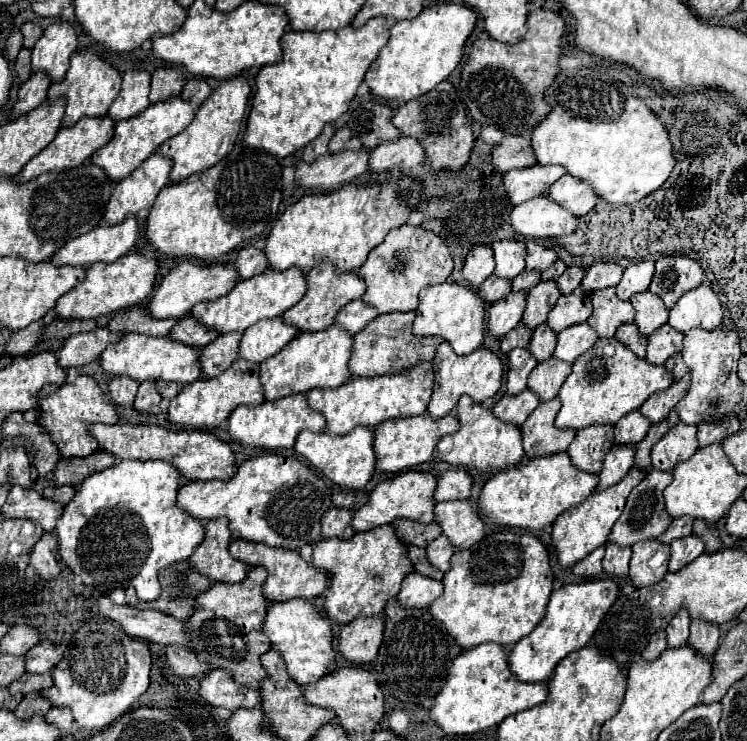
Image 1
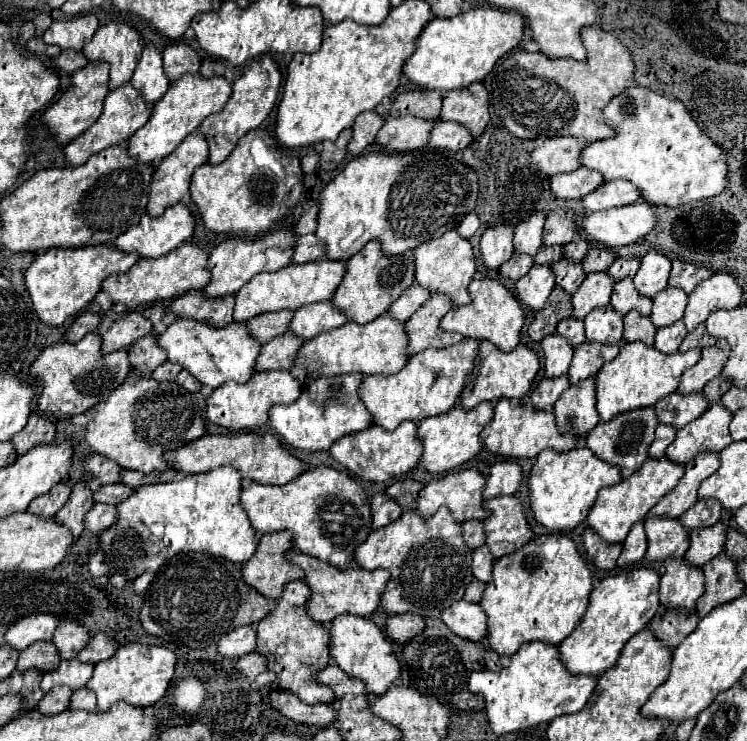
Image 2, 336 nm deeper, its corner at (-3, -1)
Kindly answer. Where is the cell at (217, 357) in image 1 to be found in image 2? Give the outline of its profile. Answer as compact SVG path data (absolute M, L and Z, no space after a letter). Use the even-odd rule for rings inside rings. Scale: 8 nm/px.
M279 335L269 343L261 345L261 355L257 355L255 371L269 371L269 369L289 369L293 365L293 357L301 349L303 341L295 335Z

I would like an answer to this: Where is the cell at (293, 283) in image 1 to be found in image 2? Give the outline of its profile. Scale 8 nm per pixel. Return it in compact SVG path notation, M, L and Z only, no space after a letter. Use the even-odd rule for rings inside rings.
M317 259L313 263L303 263L303 265L287 265L275 273L259 273L235 293L233 319L243 323L267 311L281 311L281 309L295 311L303 305L329 301L337 285L341 283L343 273L345 273L345 263L329 261L329 259Z

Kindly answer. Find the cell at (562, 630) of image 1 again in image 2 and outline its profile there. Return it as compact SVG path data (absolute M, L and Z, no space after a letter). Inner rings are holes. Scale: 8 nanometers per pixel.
M635 567L621 571L617 575L601 579L591 595L587 611L565 641L557 645L559 659L565 669L573 675L601 675L605 669L613 667L621 647L635 633L645 629L659 607L659 573L647 567Z

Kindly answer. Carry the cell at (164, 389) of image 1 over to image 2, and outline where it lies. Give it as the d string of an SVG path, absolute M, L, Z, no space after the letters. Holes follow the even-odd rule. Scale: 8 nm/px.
M185 369L179 373L177 383L179 383L181 387L185 387L189 393L197 393L197 391L201 389L201 383L199 383L193 375L189 375L189 371L185 371Z

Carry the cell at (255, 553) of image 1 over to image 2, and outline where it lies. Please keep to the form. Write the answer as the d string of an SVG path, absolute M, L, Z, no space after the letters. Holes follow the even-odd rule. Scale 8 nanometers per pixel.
M287 551L285 559L299 565L305 573L305 583L311 589L309 603L305 605L307 615L311 615L319 623L329 623L333 617L341 613L351 613L351 615L371 615L377 605L379 597L385 589L385 583L389 581L389 573L385 569L357 569L357 567L347 567L347 569L335 569L333 565L315 559L311 555L299 553L299 551Z

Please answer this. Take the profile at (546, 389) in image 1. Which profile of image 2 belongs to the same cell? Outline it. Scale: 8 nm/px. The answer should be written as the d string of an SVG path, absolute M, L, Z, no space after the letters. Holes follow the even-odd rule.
M623 341L617 345L601 345L601 343L581 343L581 347L575 347L573 351L573 363L569 365L569 383L581 383L583 379L595 377L603 363L617 357Z

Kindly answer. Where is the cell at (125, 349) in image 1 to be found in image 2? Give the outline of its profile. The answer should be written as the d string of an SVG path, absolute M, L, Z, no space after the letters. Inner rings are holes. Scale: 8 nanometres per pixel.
M177 319L167 327L165 333L157 337L157 345L167 351L167 361L179 363L193 377L197 377L203 385L217 389L225 381L245 383L253 375L255 357L259 355L261 343L257 343L243 327L243 323L231 323L223 329L209 327L205 323L197 323L193 319Z

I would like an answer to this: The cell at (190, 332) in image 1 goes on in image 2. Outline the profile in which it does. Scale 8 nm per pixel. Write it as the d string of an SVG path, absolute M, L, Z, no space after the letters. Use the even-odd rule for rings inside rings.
M275 311L275 313L263 313L249 321L245 321L245 327L249 335L253 335L259 343L267 343L269 339L283 335L287 331L287 323L291 321L293 311Z

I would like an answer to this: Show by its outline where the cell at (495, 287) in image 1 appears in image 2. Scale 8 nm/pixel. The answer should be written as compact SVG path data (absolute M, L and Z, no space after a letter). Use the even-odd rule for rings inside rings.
M513 255L507 263L501 265L499 273L501 273L503 279L517 281L517 279L521 279L531 267L533 267L533 257L529 257L529 255Z

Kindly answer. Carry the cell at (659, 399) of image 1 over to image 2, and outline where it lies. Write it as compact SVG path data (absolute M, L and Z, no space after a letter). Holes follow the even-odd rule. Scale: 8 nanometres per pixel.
M717 341L713 347L705 347L701 359L683 373L679 383L679 393L689 395L701 391L707 381L719 375L727 357L729 357L729 347L725 341Z

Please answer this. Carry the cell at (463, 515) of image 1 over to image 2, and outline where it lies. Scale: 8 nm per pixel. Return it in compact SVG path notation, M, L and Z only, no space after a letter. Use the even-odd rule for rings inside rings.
M495 497L483 503L491 515L483 519L485 545L495 559L517 551L521 545L531 541L533 533L527 527L523 505L517 497Z

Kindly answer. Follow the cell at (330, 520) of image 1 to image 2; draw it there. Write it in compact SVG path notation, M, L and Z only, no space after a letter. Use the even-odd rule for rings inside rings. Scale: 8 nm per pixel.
M377 493L371 499L371 527L373 529L379 529L379 527L393 523L399 515L401 515L399 505L393 499L389 499L387 495Z

